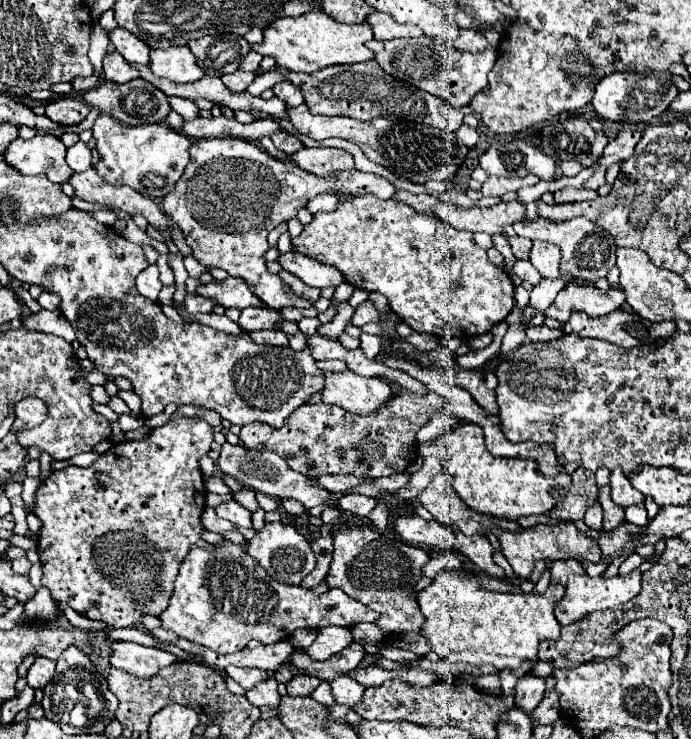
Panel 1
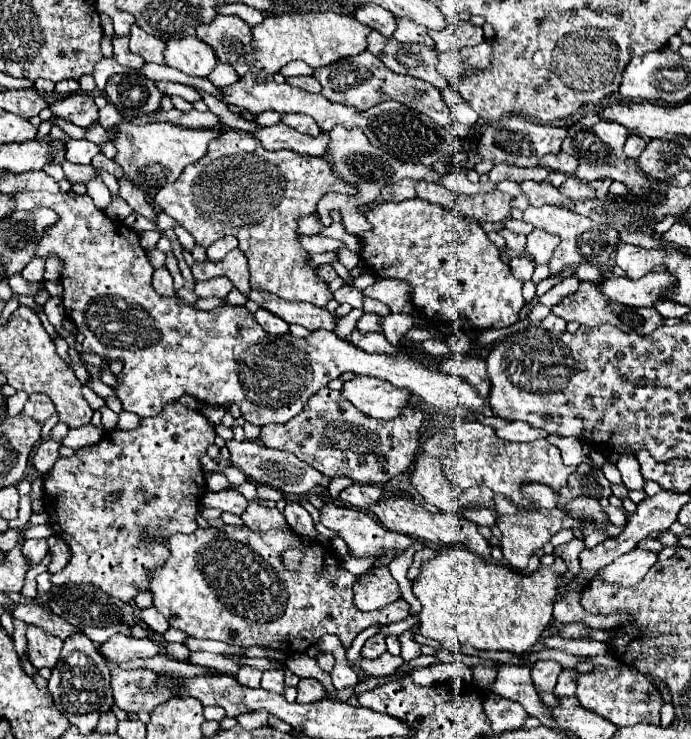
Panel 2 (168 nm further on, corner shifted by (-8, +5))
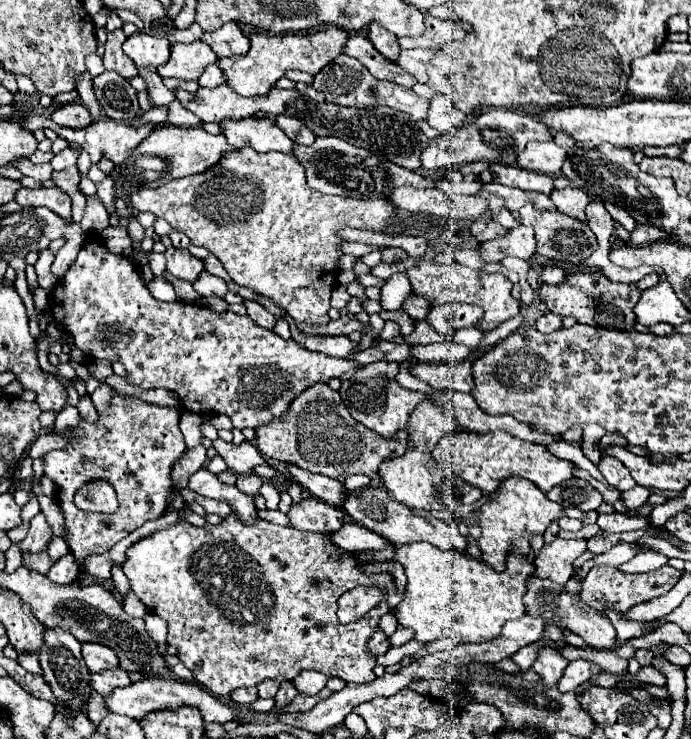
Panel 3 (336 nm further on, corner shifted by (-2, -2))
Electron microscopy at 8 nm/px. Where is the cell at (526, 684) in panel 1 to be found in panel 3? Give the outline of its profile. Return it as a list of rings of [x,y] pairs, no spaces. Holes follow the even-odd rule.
[[[542,646],[538,650],[538,658],[536,658],[532,670],[542,676],[542,680],[544,680],[546,686],[556,686],[568,664],[570,662],[560,654],[558,648]]]

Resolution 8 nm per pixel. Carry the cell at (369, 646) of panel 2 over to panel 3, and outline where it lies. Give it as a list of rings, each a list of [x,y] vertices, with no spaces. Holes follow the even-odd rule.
[[[376,630],[370,640],[368,640],[368,648],[372,654],[386,654],[386,650],[390,648],[390,642],[388,642],[388,636],[382,632],[382,630]]]

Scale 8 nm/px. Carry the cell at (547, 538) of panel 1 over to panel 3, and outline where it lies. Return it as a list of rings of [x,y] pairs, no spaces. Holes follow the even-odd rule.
[[[510,476],[498,486],[494,494],[490,494],[490,502],[478,508],[478,526],[482,528],[482,536],[478,538],[478,548],[482,552],[482,560],[500,572],[504,568],[506,552],[510,550],[514,536],[532,538],[536,534],[544,534],[548,524],[558,518],[560,518],[560,506],[548,500],[538,486],[534,486],[526,478]]]

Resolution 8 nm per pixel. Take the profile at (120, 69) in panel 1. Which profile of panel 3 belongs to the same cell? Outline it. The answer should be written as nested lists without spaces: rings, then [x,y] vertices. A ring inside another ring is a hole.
[[[114,30],[108,34],[106,40],[106,52],[104,52],[104,68],[106,70],[116,70],[122,78],[132,78],[138,74],[134,62],[122,52],[122,44],[126,40],[126,34],[122,30]]]

